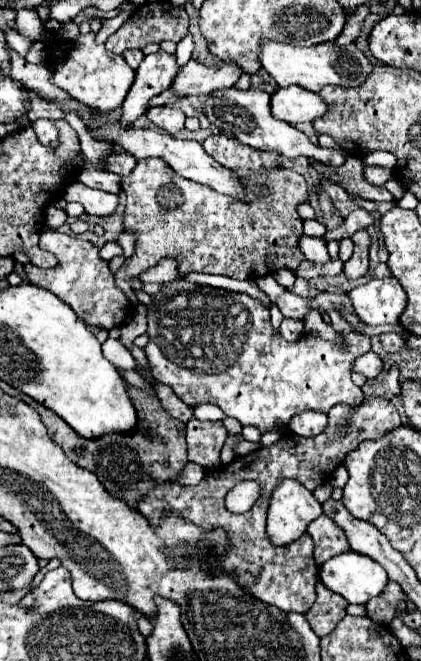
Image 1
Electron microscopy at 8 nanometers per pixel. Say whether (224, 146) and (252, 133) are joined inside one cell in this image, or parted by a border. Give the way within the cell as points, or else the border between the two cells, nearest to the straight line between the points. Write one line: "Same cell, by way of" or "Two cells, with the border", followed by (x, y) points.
Two cells, with the border (222, 132), (256, 150), (277, 150), (286, 160)

